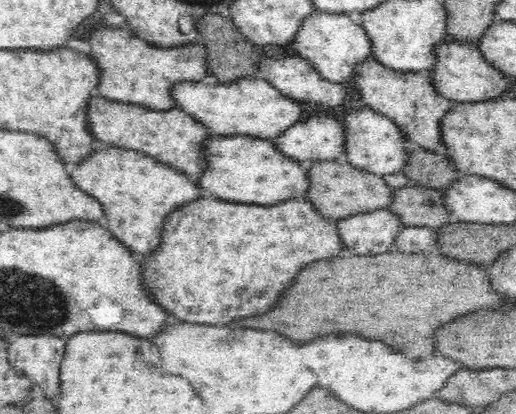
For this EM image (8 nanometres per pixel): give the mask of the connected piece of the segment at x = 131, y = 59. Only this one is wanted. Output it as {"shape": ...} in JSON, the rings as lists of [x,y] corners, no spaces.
{"shape":[[[102,28],[89,40],[89,56],[99,67],[99,84],[95,92],[111,100],[143,105],[153,110],[171,110],[176,107],[171,86],[185,80],[211,80],[205,64],[205,45],[192,43],[177,47],[157,47],[133,36],[127,28]]]}

